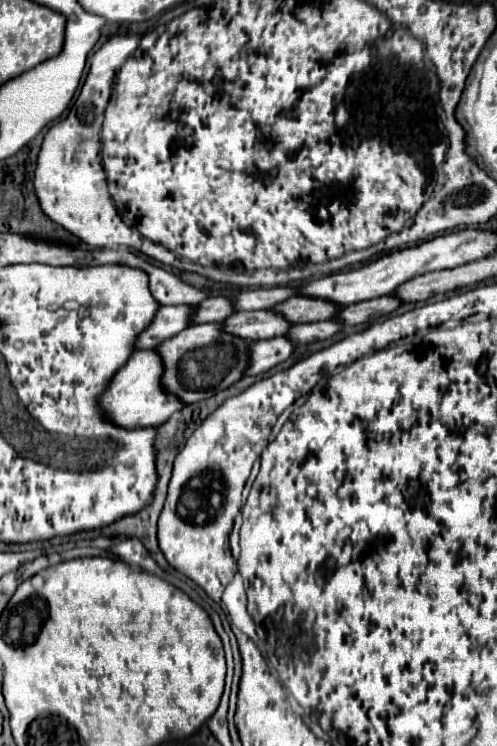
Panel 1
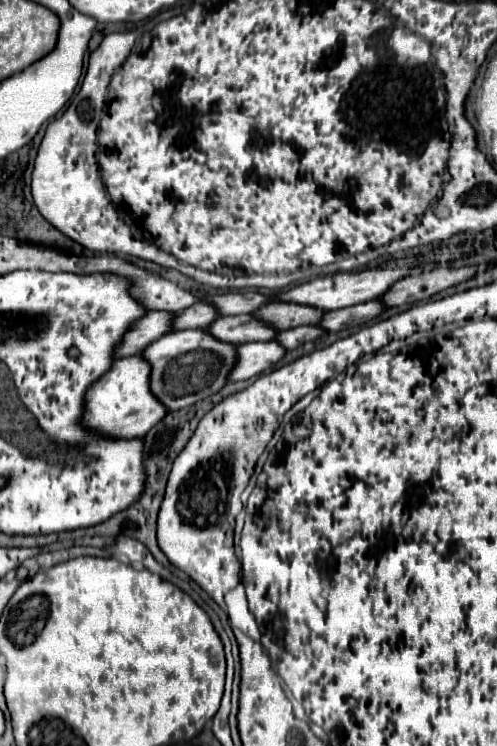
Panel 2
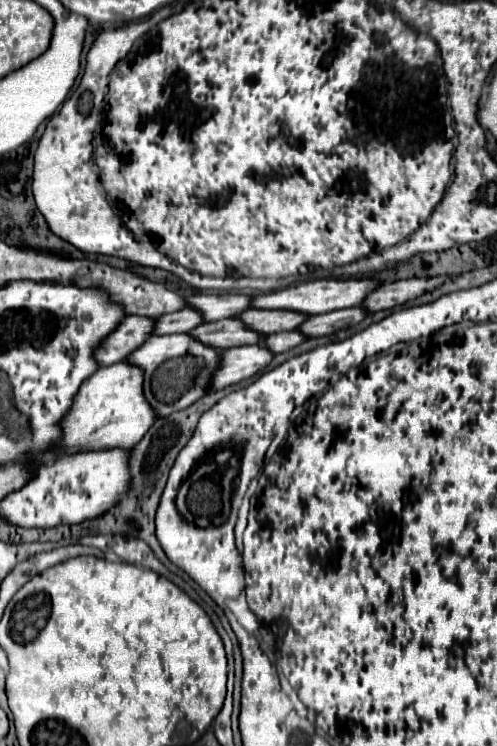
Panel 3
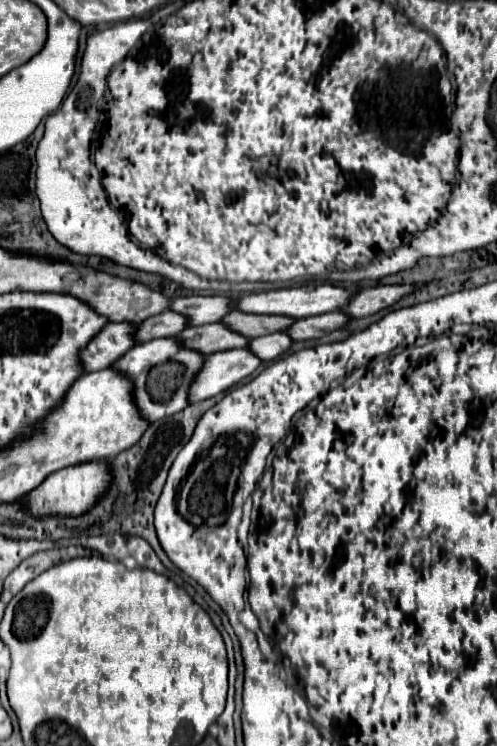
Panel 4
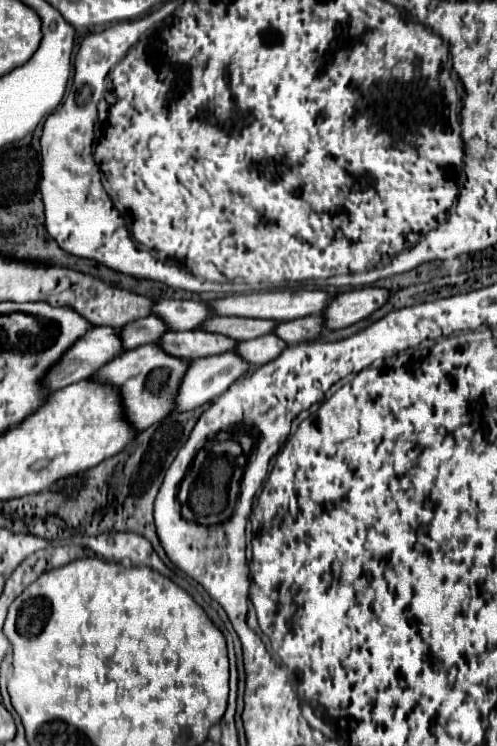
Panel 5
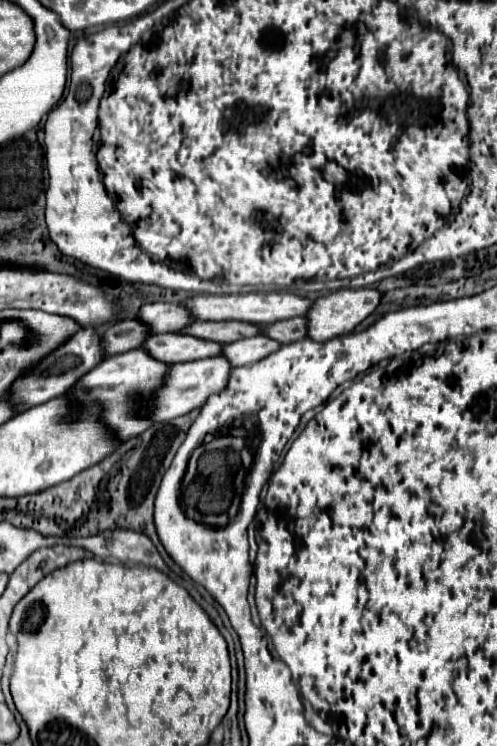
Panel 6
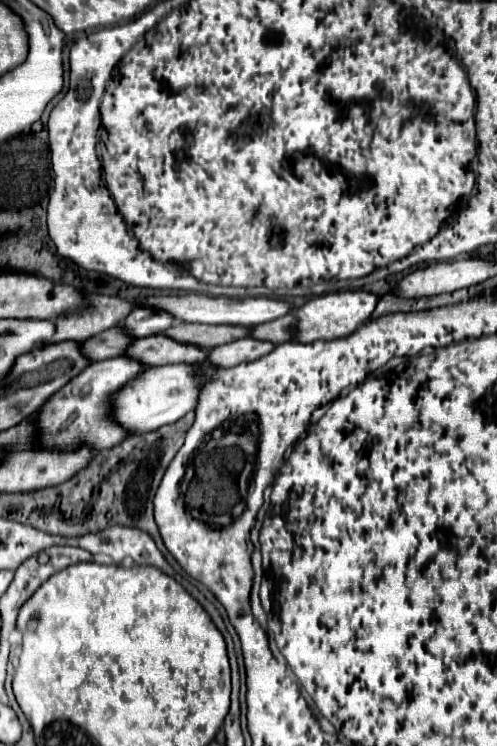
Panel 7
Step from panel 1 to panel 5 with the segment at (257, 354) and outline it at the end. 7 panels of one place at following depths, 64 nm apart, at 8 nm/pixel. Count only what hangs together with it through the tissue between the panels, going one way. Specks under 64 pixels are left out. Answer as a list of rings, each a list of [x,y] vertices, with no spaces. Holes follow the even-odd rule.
[[[224,352],[208,358],[198,358],[188,364],[182,386],[174,398],[174,412],[194,410],[224,394],[230,382],[238,380],[248,370],[248,364],[234,352]]]

